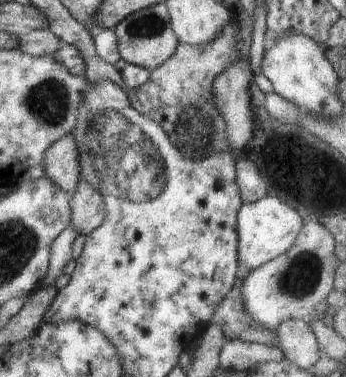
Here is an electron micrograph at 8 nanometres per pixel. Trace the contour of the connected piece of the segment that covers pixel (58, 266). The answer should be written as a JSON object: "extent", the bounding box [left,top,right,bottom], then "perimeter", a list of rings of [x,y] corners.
{"extent":[41,227,78,285],"perimeter":[[[67,227],[55,238],[51,245],[51,255],[49,258],[49,271],[45,273],[45,279],[41,285],[52,285],[57,278],[62,275],[65,265],[73,257],[72,249],[78,233],[71,227]]]}

